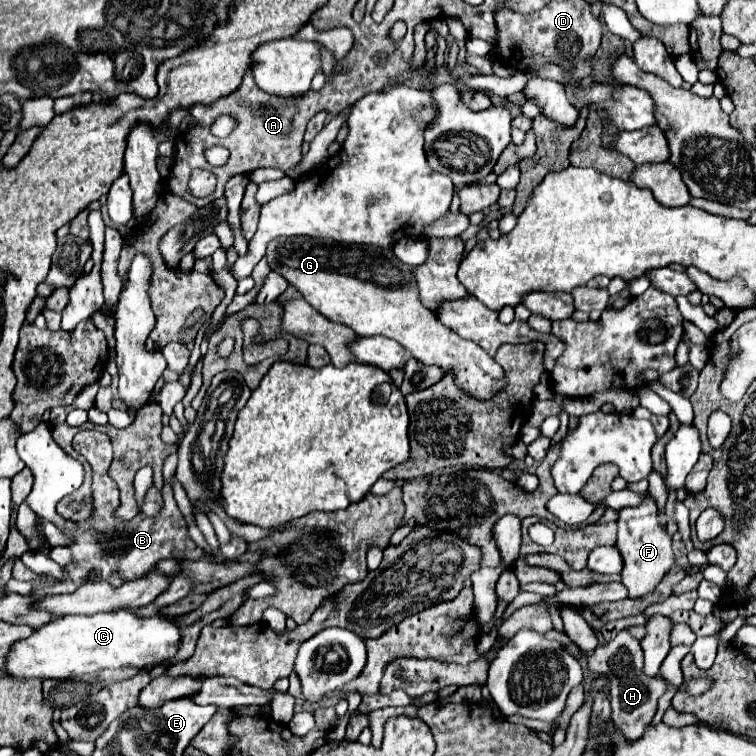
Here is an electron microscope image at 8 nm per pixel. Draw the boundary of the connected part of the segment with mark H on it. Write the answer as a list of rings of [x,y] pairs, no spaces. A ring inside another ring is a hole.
[[[620,632],[612,642],[606,646],[596,648],[588,656],[588,670],[608,678],[610,684],[610,702],[612,702],[612,722],[622,728],[624,736],[636,740],[642,736],[644,728],[652,722],[656,714],[656,704],[662,694],[668,692],[668,682],[658,676],[646,676],[642,670],[642,648],[636,638],[628,632]]]

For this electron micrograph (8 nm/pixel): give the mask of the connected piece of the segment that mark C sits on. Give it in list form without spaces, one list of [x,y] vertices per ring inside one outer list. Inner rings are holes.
[[[128,610],[94,614],[94,616],[58,616],[48,624],[36,628],[28,638],[12,644],[6,656],[4,672],[16,680],[30,678],[86,678],[104,668],[146,668],[148,664],[160,664],[176,654],[180,632],[172,620],[164,616],[138,618]]]

